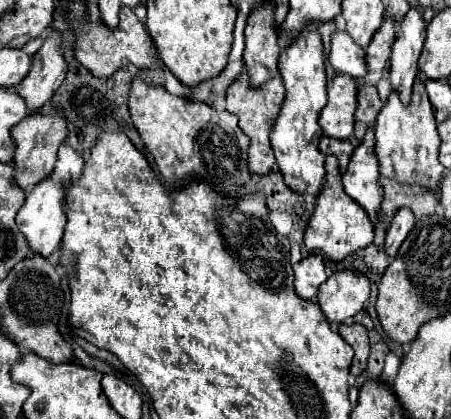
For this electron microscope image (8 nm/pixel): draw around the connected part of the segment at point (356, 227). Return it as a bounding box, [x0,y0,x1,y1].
[305,136,373,262]

